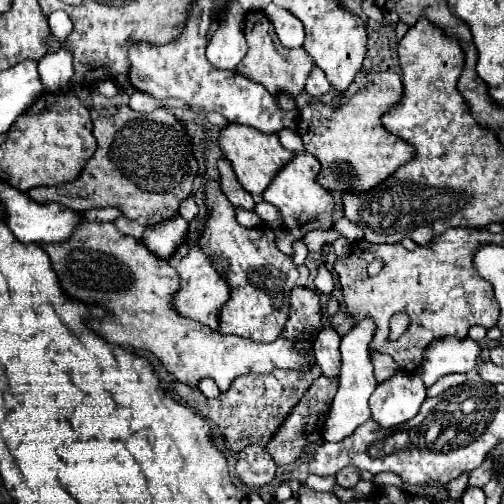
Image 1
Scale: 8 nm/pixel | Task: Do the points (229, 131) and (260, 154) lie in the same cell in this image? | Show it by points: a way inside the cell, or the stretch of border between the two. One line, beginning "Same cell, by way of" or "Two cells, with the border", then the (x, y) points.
Same cell, by way of (244, 146)

